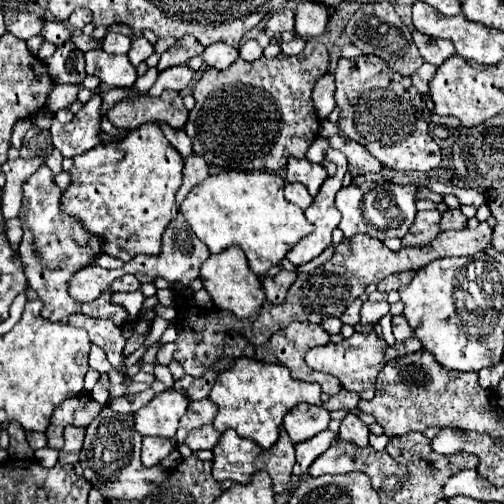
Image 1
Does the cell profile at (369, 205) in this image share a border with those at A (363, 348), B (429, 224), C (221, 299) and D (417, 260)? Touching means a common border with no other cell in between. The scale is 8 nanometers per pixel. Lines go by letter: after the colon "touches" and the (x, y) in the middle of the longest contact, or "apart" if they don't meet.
A: apart
B: touches (410, 225)
C: apart
D: touches (367, 235)

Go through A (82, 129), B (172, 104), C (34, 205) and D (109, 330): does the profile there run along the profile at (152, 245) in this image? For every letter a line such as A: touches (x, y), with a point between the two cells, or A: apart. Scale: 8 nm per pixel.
A: touches (87, 150)
B: touches (143, 123)
C: touches (80, 222)
D: apart

